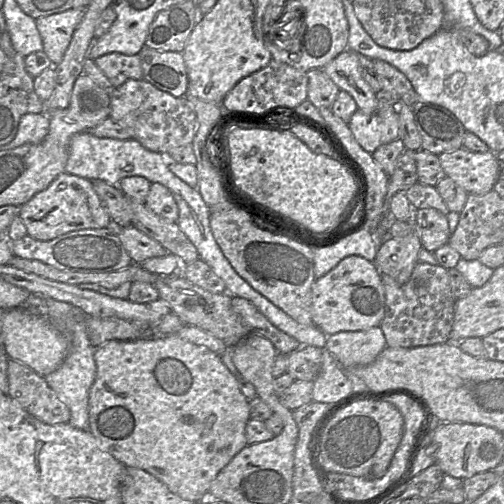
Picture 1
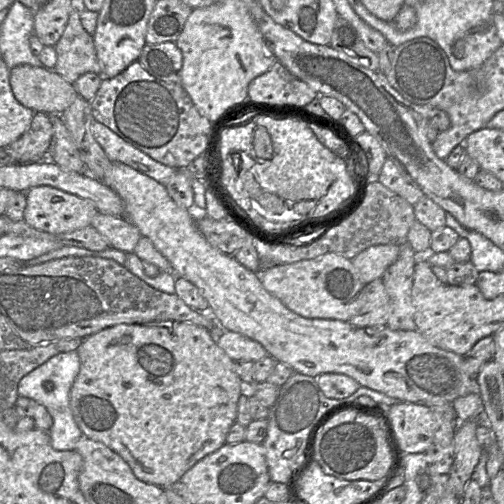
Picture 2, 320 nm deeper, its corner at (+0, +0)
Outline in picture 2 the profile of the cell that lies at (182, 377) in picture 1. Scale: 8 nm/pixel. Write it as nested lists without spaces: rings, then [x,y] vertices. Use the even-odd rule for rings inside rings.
[[[174,320],[153,321],[147,324],[118,324],[83,339],[76,352],[80,357],[81,366],[71,388],[70,406],[74,419],[83,433],[82,436],[101,442],[119,454],[140,481],[165,489],[180,481],[182,476],[197,462],[226,443],[230,428],[237,419],[238,400],[246,390],[246,386],[236,373],[233,360],[217,345],[209,329]]]

